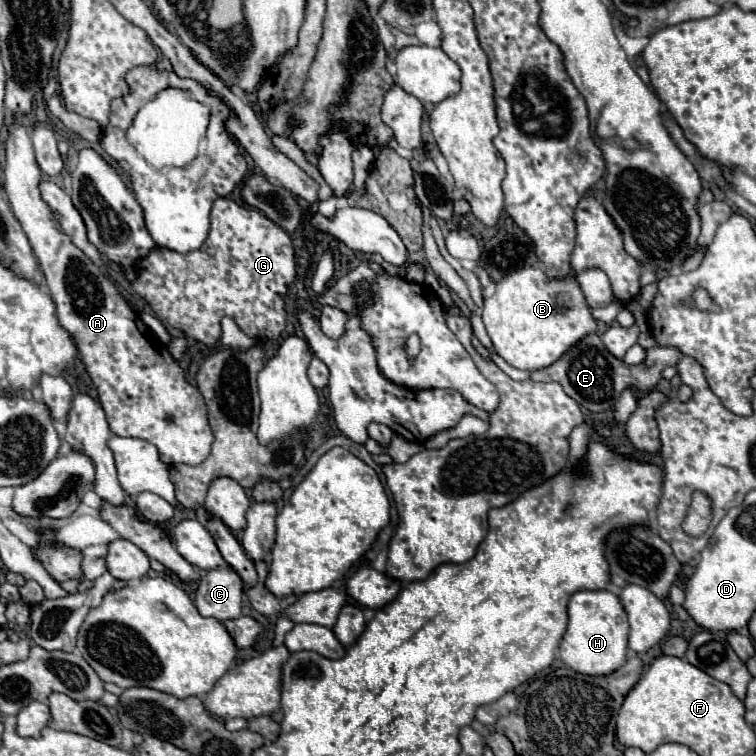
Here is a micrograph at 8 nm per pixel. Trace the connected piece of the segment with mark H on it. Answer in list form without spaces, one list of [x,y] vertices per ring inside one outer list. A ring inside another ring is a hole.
[[[608,590],[576,592],[568,602],[568,628],[560,642],[560,660],[586,676],[606,676],[626,662],[628,622],[618,596]]]

